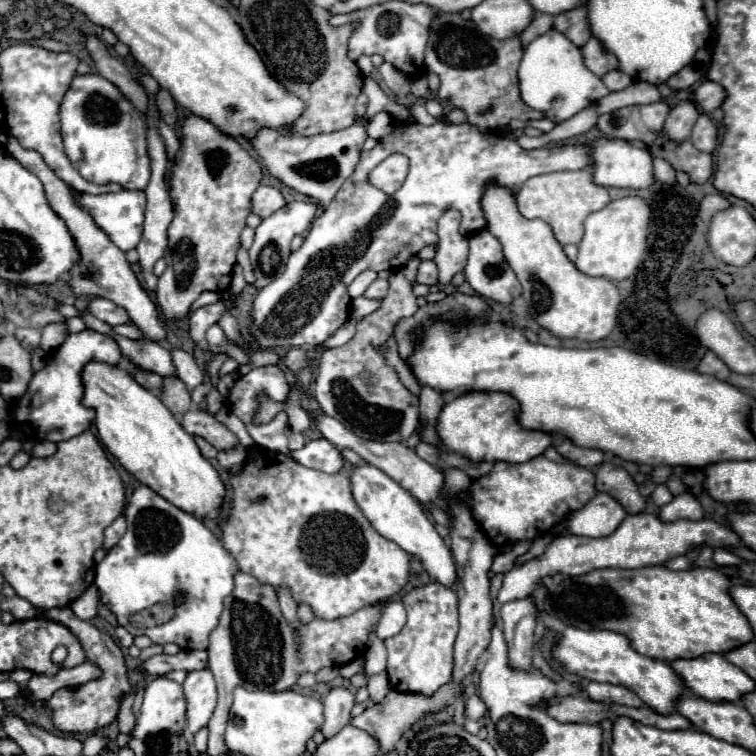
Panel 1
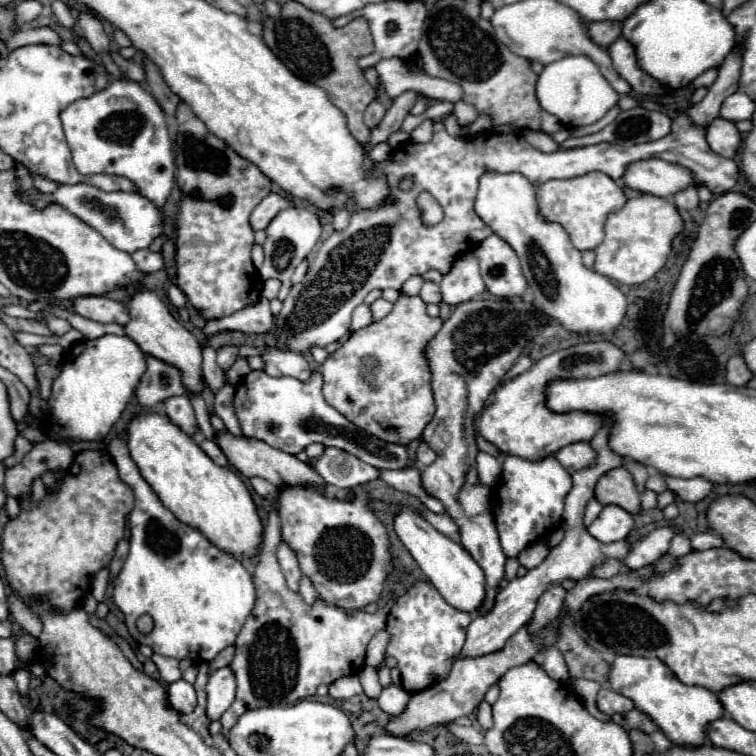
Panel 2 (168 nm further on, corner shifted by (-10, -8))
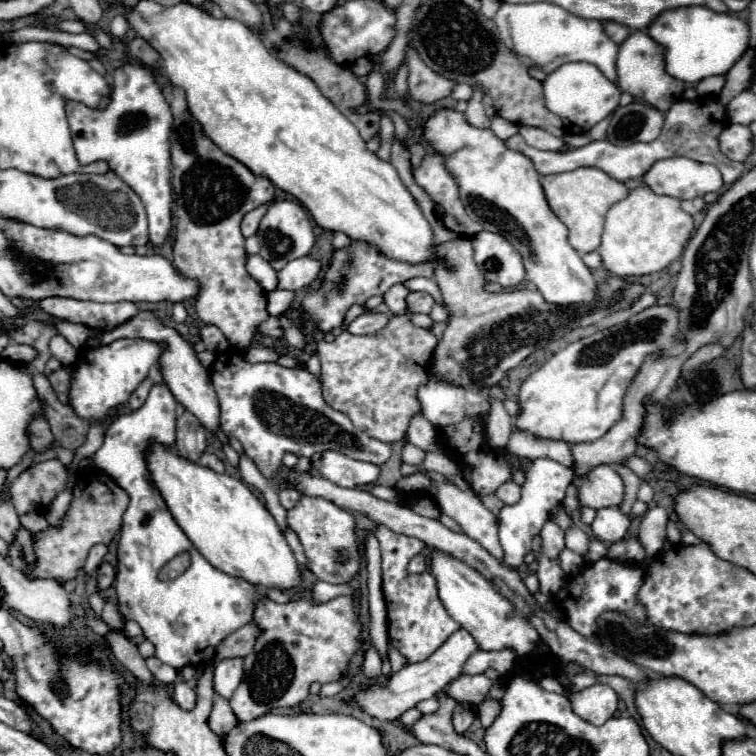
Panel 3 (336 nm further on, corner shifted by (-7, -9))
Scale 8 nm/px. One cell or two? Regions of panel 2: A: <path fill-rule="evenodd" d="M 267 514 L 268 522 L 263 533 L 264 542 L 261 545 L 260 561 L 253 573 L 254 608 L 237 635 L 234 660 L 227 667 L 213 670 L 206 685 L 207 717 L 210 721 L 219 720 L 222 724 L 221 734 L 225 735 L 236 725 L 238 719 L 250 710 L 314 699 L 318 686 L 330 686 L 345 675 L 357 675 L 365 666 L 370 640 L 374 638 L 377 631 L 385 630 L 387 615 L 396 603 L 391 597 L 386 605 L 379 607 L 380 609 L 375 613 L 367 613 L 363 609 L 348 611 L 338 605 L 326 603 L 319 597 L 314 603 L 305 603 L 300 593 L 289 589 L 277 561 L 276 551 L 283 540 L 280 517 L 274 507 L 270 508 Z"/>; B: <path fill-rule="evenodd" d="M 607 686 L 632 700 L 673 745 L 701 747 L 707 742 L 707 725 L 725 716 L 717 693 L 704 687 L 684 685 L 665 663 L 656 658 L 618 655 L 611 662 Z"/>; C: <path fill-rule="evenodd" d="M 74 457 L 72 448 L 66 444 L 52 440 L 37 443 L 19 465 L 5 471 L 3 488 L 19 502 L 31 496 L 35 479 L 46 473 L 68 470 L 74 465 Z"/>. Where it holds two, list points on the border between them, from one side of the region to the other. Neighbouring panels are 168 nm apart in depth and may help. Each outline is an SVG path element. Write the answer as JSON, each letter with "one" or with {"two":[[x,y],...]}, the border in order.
{"A":{"two":[[228,666],[233,670],[236,689],[234,700],[219,719]]},"B":"one","C":"one"}

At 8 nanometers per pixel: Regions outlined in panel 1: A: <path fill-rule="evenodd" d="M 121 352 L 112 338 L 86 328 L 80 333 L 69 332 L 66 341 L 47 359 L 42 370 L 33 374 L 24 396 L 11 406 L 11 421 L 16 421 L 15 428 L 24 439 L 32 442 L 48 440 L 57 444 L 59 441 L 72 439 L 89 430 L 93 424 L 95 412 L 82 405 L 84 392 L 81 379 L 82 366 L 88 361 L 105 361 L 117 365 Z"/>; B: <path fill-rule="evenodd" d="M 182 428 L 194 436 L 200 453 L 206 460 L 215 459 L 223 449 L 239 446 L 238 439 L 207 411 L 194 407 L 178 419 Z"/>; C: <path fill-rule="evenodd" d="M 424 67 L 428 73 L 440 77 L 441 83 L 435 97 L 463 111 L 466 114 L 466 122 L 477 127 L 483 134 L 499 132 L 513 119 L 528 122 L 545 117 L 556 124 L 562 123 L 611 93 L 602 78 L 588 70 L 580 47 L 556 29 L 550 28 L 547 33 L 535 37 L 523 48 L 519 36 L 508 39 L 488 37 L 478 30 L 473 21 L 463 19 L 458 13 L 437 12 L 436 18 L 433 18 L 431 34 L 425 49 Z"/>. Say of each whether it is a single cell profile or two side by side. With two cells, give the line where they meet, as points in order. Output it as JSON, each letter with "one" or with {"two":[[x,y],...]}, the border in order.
{"A":"one","B":{"two":[[194,436],[201,436],[219,451]]},"C":{"two":[[523,48],[516,69],[519,96],[525,104],[539,111],[543,116]]}}

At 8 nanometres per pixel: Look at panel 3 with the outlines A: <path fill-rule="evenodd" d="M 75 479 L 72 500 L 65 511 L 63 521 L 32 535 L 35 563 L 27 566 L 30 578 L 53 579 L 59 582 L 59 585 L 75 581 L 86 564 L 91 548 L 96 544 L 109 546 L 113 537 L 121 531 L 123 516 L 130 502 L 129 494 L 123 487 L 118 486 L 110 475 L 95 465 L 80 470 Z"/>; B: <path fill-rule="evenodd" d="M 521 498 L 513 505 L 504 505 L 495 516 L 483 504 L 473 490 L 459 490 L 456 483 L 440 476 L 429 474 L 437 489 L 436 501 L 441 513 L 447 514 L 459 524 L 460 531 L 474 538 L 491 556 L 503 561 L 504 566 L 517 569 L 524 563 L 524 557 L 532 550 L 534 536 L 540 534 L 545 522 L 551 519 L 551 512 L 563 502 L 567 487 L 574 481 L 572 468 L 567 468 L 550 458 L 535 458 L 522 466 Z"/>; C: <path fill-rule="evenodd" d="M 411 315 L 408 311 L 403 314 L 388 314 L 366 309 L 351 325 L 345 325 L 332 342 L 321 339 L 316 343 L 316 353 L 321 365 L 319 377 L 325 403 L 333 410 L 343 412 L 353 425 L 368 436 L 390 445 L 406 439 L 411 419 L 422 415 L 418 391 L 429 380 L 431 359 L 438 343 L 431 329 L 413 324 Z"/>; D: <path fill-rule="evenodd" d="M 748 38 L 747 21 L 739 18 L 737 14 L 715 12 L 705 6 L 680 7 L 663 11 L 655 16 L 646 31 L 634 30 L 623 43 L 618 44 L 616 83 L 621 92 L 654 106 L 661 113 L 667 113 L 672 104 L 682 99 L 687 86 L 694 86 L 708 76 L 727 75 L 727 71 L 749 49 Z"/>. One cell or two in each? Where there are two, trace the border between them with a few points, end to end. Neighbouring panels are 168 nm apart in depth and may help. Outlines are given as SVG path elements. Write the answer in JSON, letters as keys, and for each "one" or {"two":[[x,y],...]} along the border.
{"A":"one","B":{"two":[[497,515],[497,537],[502,550],[501,559]]},"C":{"two":[[390,314],[386,323],[372,333],[359,335],[344,328]]},"D":{"two":[[646,30],[662,47],[664,69],[671,76],[676,77],[687,85]]}}

